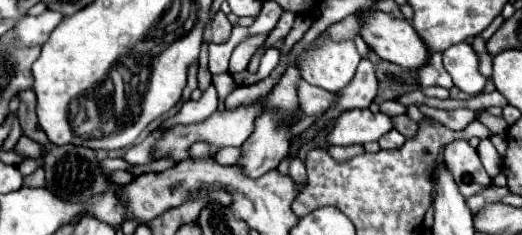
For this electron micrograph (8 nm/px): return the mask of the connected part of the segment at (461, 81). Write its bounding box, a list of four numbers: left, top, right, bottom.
[444,42,486,96]

